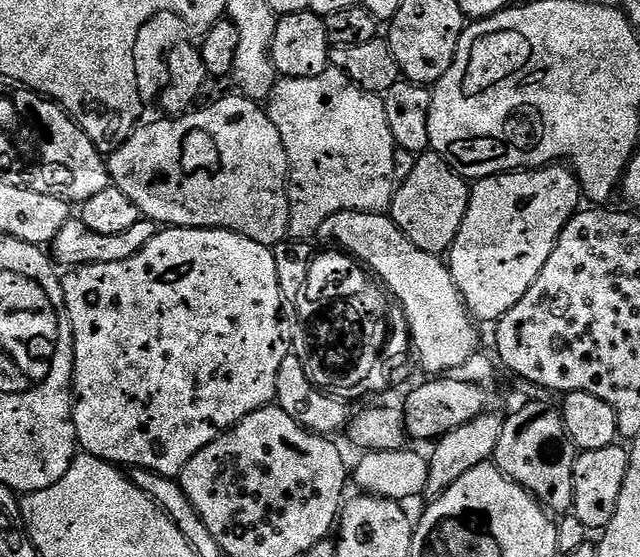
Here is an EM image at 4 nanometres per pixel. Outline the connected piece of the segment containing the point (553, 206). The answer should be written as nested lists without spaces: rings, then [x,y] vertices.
[[[566,165],[489,175],[486,179],[477,180],[470,187],[468,209],[460,225],[460,233],[456,233],[456,241],[448,252],[448,266],[452,281],[456,281],[456,289],[466,302],[466,308],[479,324],[497,324],[504,313],[508,313],[508,309],[512,309],[512,305],[516,305],[516,301],[520,301],[520,297],[524,297],[524,293],[532,289],[532,281],[540,277],[544,261],[552,257],[552,249],[556,249],[556,241],[564,225],[568,225],[571,217],[578,214],[578,202],[583,202],[583,199],[582,187]]]

